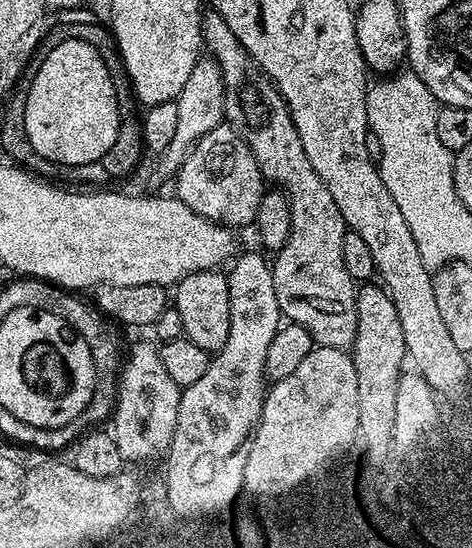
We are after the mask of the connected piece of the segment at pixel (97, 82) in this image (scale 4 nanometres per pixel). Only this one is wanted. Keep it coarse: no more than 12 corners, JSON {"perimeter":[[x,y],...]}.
{"perimeter":[[88,42],[28,82],[24,130],[55,166],[105,161],[118,99]]}

